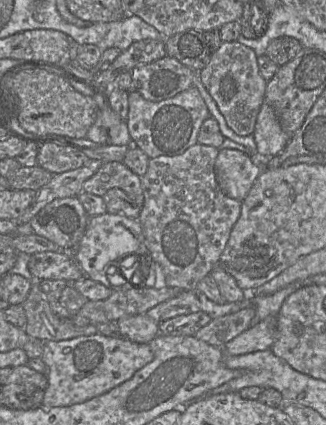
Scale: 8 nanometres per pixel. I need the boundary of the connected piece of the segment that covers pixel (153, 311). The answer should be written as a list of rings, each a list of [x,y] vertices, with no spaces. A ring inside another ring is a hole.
[[[181,290],[179,294],[164,301],[147,311],[147,315],[161,323],[167,319],[196,313],[201,310],[198,292],[195,290]]]

